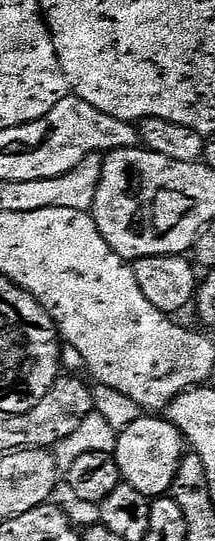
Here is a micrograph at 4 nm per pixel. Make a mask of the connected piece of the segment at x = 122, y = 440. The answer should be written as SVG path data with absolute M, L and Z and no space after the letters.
M139 415L128 427L121 429L113 441L112 459L118 464L119 474L140 494L149 498L162 498L173 489L174 479L184 457L184 441L181 432L169 421Z

